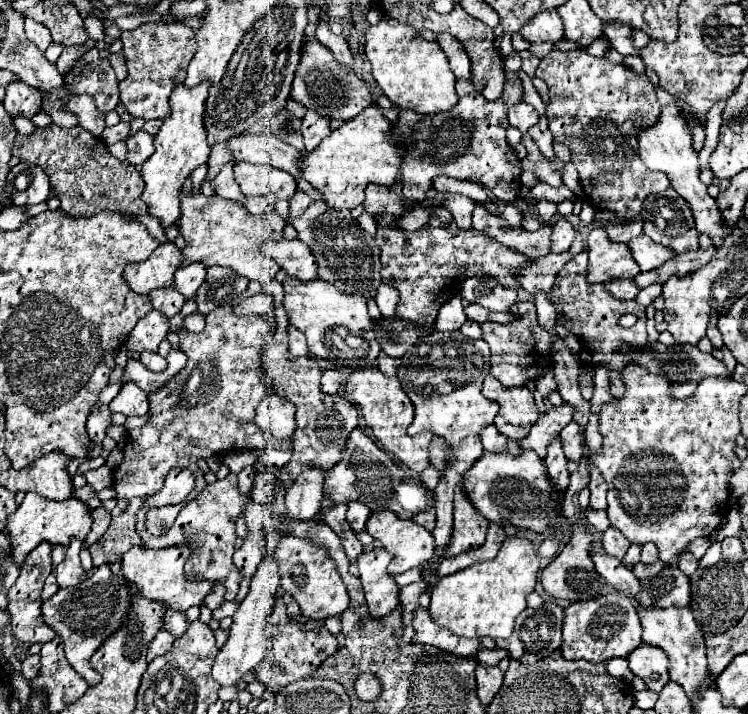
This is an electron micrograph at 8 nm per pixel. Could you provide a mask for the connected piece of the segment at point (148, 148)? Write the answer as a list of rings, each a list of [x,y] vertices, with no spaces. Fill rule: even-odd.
[[[138,131],[136,135],[128,137],[126,143],[128,143],[126,163],[132,167],[140,167],[154,153],[154,137],[148,135],[146,131]]]

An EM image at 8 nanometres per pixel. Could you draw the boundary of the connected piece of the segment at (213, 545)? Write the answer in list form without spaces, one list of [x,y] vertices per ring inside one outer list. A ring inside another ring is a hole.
[[[230,473],[228,477],[224,477],[224,479],[220,479],[212,485],[206,485],[206,489],[182,509],[174,527],[162,537],[154,537],[145,529],[145,514],[149,510],[148,505],[150,505],[148,499],[150,499],[150,496],[147,497],[143,507],[140,507],[138,513],[136,513],[136,530],[138,535],[142,537],[142,545],[146,549],[164,549],[164,547],[170,547],[170,545],[188,545],[190,557],[188,557],[186,567],[184,567],[186,577],[190,581],[222,583],[226,587],[226,599],[234,601],[236,595],[238,595],[238,589],[240,589],[240,581],[242,581],[240,571],[232,563],[234,543],[236,543],[236,519],[242,515],[246,503],[252,499],[250,493],[248,495],[240,493],[238,477],[234,473]]]

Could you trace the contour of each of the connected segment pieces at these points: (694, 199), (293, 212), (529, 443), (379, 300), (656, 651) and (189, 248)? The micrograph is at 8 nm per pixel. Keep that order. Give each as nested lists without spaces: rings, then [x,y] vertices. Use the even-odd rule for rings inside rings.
[[[666,105],[662,107],[660,119],[656,125],[640,129],[640,137],[638,137],[638,145],[640,145],[640,159],[648,169],[658,169],[662,173],[666,173],[666,177],[670,179],[672,189],[684,197],[692,209],[692,217],[696,223],[698,233],[706,233],[712,239],[714,249],[720,249],[724,239],[732,233],[732,229],[728,229],[724,225],[724,217],[716,205],[716,199],[708,195],[708,187],[700,181],[700,169],[698,169],[698,153],[692,147],[692,131],[686,127],[684,117],[680,117],[680,109],[676,105]]]
[[[297,190],[294,197],[290,199],[290,217],[302,217],[310,203],[312,203],[312,199],[306,193]]]
[[[564,403],[560,407],[552,407],[546,415],[540,415],[538,425],[534,425],[526,437],[526,441],[520,441],[518,445],[522,449],[532,449],[538,453],[540,459],[546,457],[548,445],[552,439],[558,437],[562,427],[566,427],[572,421],[572,405]]]
[[[381,284],[378,288],[375,301],[382,315],[390,318],[395,315],[396,306],[399,301],[399,293],[394,287]]]
[[[640,643],[638,649],[630,653],[628,667],[634,675],[644,679],[654,693],[660,693],[668,683],[668,657],[660,647]]]
[[[192,191],[190,195],[182,193],[180,201],[182,201],[182,217],[178,225],[180,225],[180,235],[186,239],[186,247],[182,249],[184,253],[182,265],[200,261],[208,267],[212,265],[232,267],[236,273],[242,273],[250,281],[260,281],[262,292],[271,295],[275,305],[280,305],[284,299],[284,290],[282,284],[274,279],[280,267],[272,257],[266,257],[266,253],[262,253],[262,245],[268,239],[284,237],[286,219],[276,211],[264,217],[252,215],[244,207],[238,207],[236,203],[222,199],[218,195],[206,197],[202,193],[196,195]]]

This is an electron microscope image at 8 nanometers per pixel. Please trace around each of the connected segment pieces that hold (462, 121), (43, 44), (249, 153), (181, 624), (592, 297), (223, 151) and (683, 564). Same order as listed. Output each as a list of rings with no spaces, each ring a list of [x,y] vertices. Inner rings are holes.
[[[504,71],[506,83],[504,93],[498,101],[486,101],[472,85],[472,81],[458,77],[456,91],[458,91],[458,105],[450,111],[438,115],[418,115],[414,111],[404,111],[400,115],[398,125],[394,125],[394,137],[412,137],[414,145],[404,145],[406,157],[400,169],[400,183],[402,193],[410,205],[418,205],[426,201],[426,191],[432,185],[436,175],[448,175],[460,181],[474,181],[488,187],[496,199],[514,203],[518,199],[518,191],[522,187],[520,173],[522,163],[516,151],[506,141],[508,119],[506,113],[512,105],[524,101],[524,87],[516,73]]]
[[[26,19],[26,37],[32,43],[36,43],[36,47],[40,51],[46,51],[46,47],[52,43],[50,31],[44,25],[40,25],[38,21],[34,21],[34,19]]]
[[[272,133],[238,135],[226,143],[236,159],[242,159],[248,163],[270,163],[278,169],[288,171],[290,175],[296,175],[300,169],[302,153],[282,143],[280,139],[276,139]]]
[[[166,609],[164,613],[164,619],[162,619],[162,629],[166,629],[168,633],[172,633],[174,637],[182,637],[182,633],[186,633],[190,621],[186,619],[184,613],[178,613],[174,609]]]
[[[582,251],[574,255],[558,273],[552,285],[552,305],[556,307],[556,335],[564,339],[566,349],[570,349],[582,365],[598,367],[606,365],[614,371],[620,371],[630,363],[630,357],[624,355],[622,347],[630,347],[634,351],[646,349],[646,313],[644,307],[636,301],[618,301],[610,293],[604,291],[602,285],[588,285],[586,281],[586,267],[588,267],[588,253]],[[626,313],[634,313],[638,317],[636,325],[630,329],[622,329],[618,319]]]
[[[226,143],[214,145],[214,147],[212,147],[212,153],[210,153],[210,161],[208,161],[208,175],[206,175],[206,181],[212,181],[212,179],[220,173],[222,165],[226,165],[226,163],[236,165],[234,161],[230,161],[230,151],[226,149]]]
[[[682,553],[678,559],[678,567],[680,571],[684,571],[686,575],[692,575],[698,569],[698,559],[692,553]]]

